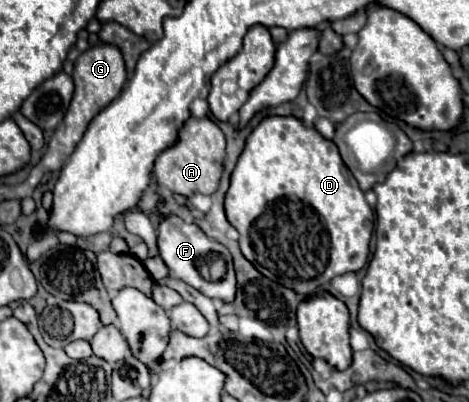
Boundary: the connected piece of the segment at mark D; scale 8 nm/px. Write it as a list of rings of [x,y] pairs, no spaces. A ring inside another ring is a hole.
[[[268,115],[264,117],[254,129],[252,133],[248,135],[246,139],[246,145],[238,157],[238,163],[236,163],[236,169],[232,171],[232,177],[230,177],[230,189],[226,191],[226,197],[224,197],[224,209],[226,209],[226,217],[228,221],[238,229],[240,233],[240,249],[244,253],[244,257],[268,279],[288,287],[288,289],[294,289],[296,293],[302,293],[302,295],[312,295],[316,293],[318,287],[322,287],[324,283],[328,283],[332,277],[336,275],[344,275],[344,273],[350,273],[350,271],[360,271],[366,261],[368,261],[368,251],[370,251],[370,237],[372,237],[372,229],[374,229],[374,211],[372,207],[366,203],[364,199],[364,191],[360,189],[358,181],[354,179],[352,171],[344,165],[340,153],[338,153],[338,147],[334,141],[322,137],[314,127],[306,127],[298,117],[278,117],[278,115]],[[318,223],[326,229],[328,237],[316,237],[314,235],[314,229],[318,229]]]

